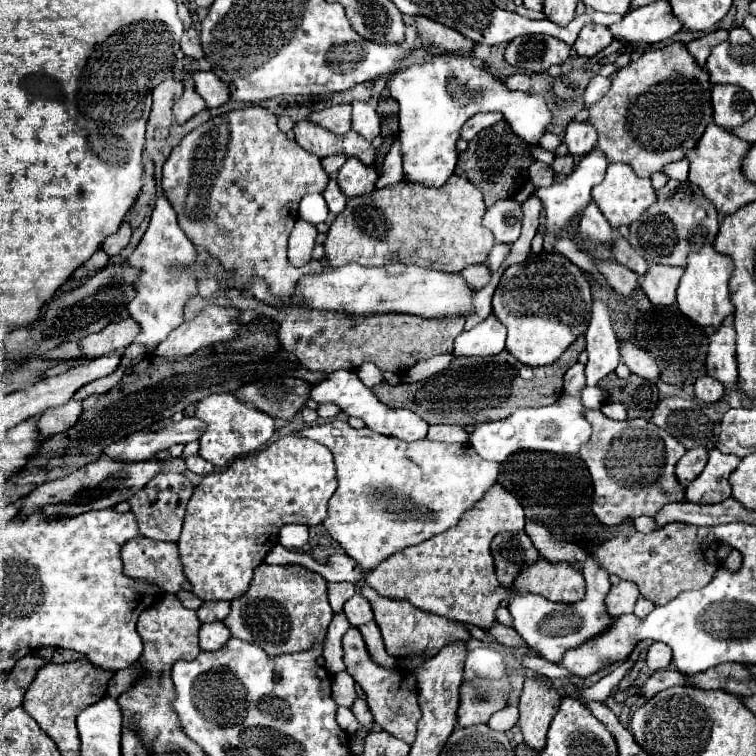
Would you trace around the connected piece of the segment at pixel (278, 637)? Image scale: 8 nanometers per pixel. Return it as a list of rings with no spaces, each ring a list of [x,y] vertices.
[[[259,565],[249,589],[235,601],[231,601],[231,611],[225,619],[225,625],[231,629],[231,635],[259,645],[267,655],[283,655],[295,651],[307,651],[317,641],[323,641],[327,627],[333,619],[333,609],[327,601],[327,581],[301,565]]]

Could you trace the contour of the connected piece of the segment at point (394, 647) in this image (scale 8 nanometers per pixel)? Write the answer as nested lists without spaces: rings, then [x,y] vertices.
[[[369,585],[361,587],[361,593],[369,599],[373,613],[375,613],[375,621],[381,629],[383,641],[385,641],[385,649],[389,655],[397,655],[401,659],[413,657],[413,655],[437,655],[441,647],[445,647],[447,643],[453,641],[469,641],[469,631],[457,623],[457,621],[449,621],[445,617],[433,615],[433,613],[425,613],[421,609],[417,609],[415,605],[407,603],[405,599],[391,599],[391,597],[383,597],[377,591],[373,591]]]

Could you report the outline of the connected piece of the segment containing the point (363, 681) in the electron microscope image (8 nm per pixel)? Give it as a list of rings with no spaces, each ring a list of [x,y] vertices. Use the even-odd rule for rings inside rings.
[[[351,627],[345,635],[343,635],[343,659],[347,665],[347,673],[361,685],[361,689],[367,695],[367,705],[375,717],[375,723],[395,735],[397,739],[413,745],[415,741],[415,733],[417,733],[417,721],[421,715],[419,703],[417,703],[417,685],[415,685],[415,677],[407,671],[389,671],[389,673],[377,673],[377,665],[371,661],[367,649],[365,649],[365,641],[359,633],[357,627]]]

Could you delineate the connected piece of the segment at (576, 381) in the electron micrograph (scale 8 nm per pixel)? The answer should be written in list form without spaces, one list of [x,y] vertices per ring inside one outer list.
[[[575,363],[573,367],[569,367],[569,371],[565,373],[565,383],[563,383],[563,393],[567,395],[575,395],[581,397],[581,391],[585,387],[585,373],[583,373],[583,365]]]

